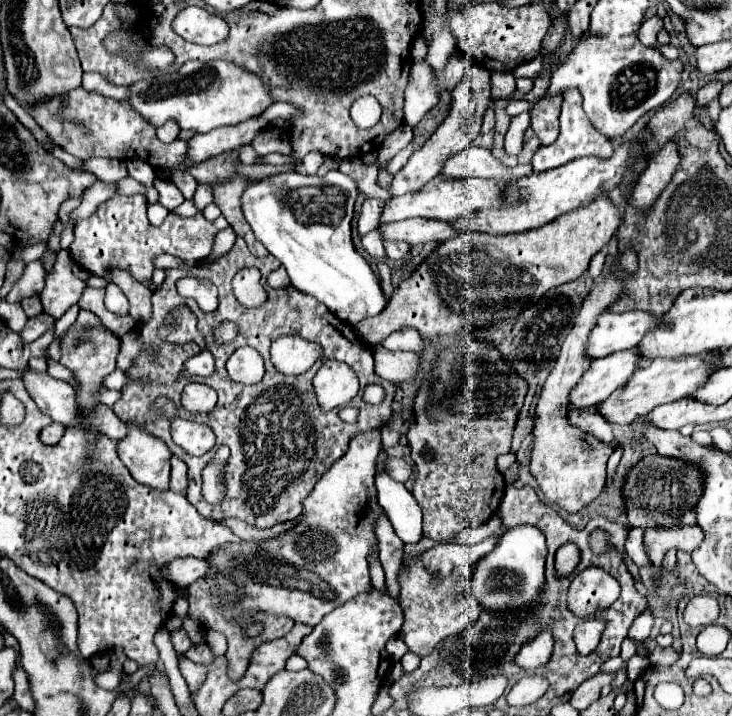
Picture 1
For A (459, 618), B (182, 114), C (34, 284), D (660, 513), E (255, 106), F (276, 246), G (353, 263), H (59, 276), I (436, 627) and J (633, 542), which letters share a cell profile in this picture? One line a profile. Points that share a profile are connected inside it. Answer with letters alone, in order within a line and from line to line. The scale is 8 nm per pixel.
A I
B E
C
D
F G
H
J

